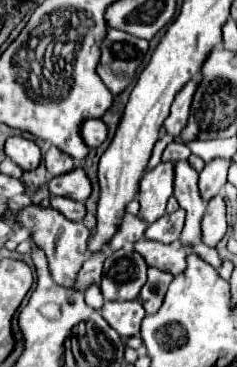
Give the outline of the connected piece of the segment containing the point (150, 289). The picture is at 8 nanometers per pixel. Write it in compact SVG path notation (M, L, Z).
M153 267L147 271L147 283L143 285L141 295L139 295L139 301L147 313L155 313L161 307L171 281L173 281L173 275L165 271L159 271Z

